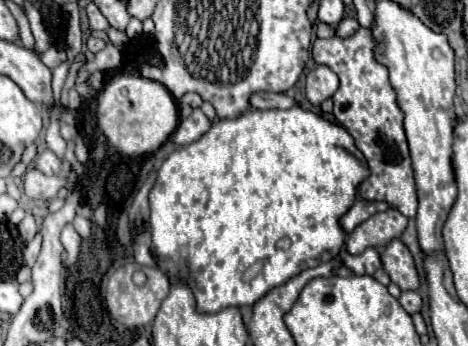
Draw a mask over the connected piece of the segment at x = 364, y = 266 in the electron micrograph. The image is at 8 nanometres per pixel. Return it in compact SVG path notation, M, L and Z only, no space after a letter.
M366 249L364 253L360 255L348 255L346 251L340 255L342 263L346 267L350 267L356 275L374 275L376 269L382 267L382 261L380 261L380 253L378 249Z

